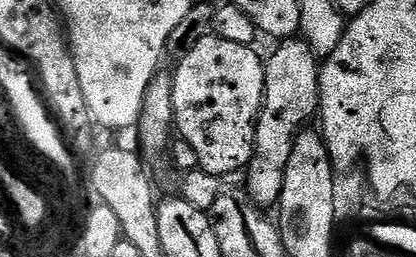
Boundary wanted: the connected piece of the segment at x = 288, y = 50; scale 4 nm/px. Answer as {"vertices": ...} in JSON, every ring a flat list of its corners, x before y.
{"vertices":[[302,38,284,39,278,44,279,47,272,53,271,59,265,63,265,97,263,108,257,121,257,133,255,134,255,148,251,164,247,166,247,182,245,190,251,200,260,208,274,208,281,197,283,188,283,170,289,165,289,153,293,153,293,141,299,132,308,126,311,118,316,118,319,109,319,73,321,70,320,60,311,51,311,46]]}

